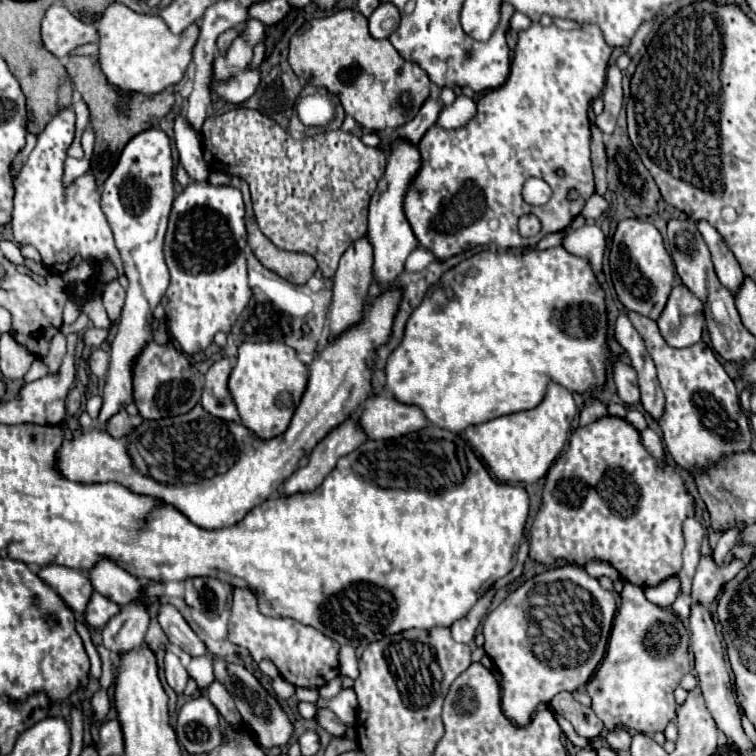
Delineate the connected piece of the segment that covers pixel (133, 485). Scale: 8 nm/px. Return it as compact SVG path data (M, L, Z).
M379 284L375 286L379 292L371 296L371 300L367 302L365 316L357 324L353 324L353 328L347 328L339 336L329 338L327 344L321 348L321 352L315 356L315 360L307 366L309 380L307 380L305 394L291 418L289 428L281 436L275 436L271 440L255 438L243 424L215 418L209 412L205 412L201 404L197 404L185 416L145 420L129 436L123 438L113 438L101 428L91 428L91 430L83 430L79 436L71 440L63 440L55 456L59 474L71 482L81 482L81 484L117 482L135 494L151 496L177 508L195 526L205 530L237 524L239 520L245 518L245 514L251 508L263 504L267 498L277 494L279 484L283 484L297 470L299 460L303 456L309 456L309 452L317 446L317 442L321 442L333 428L337 428L347 418L351 418L371 394L377 348L381 348L385 340L389 340L389 328L393 328L393 312L397 312L397 300L401 300L401 292L393 292L393 288L389 286L379 286Z

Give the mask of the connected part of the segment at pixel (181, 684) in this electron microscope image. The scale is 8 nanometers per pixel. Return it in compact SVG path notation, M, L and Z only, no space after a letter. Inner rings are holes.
M167 652L167 656L165 656L165 678L167 678L167 684L169 684L177 694L183 694L189 674L187 674L187 670L181 666L179 658L177 658L173 652Z

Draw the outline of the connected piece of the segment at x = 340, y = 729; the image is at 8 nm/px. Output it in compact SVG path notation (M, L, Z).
M319 708L315 714L315 722L321 728L325 728L331 736L343 736L345 734L345 724L329 708Z

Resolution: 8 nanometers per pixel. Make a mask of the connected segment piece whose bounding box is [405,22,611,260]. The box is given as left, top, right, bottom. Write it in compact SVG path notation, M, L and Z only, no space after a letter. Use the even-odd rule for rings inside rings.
M533 22L527 30L519 32L509 78L503 86L489 90L477 102L477 116L463 128L455 130L445 130L435 124L419 142L421 170L405 196L405 214L419 244L433 250L439 260L445 260L473 246L495 246L499 250L533 246L545 234L569 228L587 198L595 192L587 112L591 100L603 92L609 58L611 48L605 44L603 32L597 24L579 24L579 28L561 30L553 24L543 28L539 22ZM559 168L565 170L565 178L555 178ZM531 176L543 178L553 190L553 196L543 206L531 206L521 196L523 184ZM569 190L577 190L579 196L569 200ZM523 214L535 214L539 218L541 232L537 236L523 238L519 234L517 220Z

